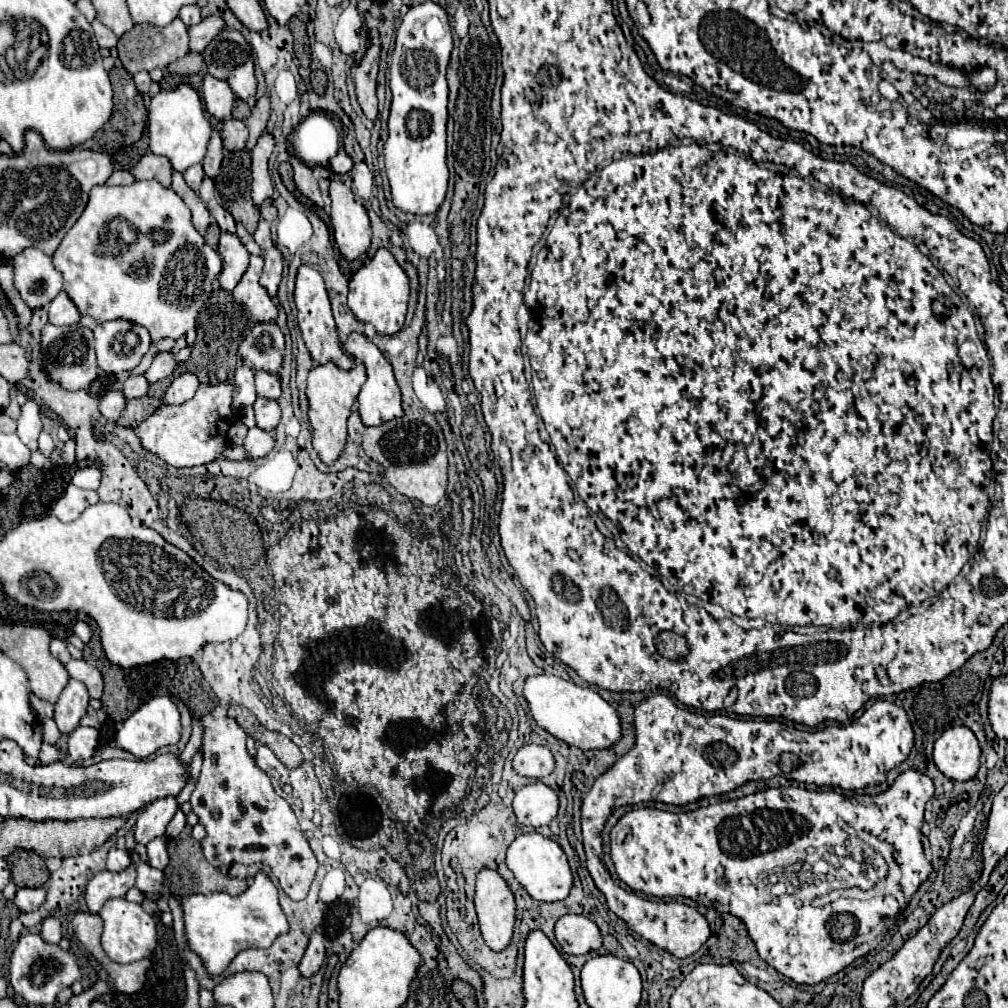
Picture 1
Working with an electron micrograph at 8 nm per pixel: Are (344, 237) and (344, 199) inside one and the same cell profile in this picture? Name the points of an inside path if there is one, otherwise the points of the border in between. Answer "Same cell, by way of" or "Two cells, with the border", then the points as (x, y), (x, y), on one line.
Same cell, by way of (342, 219)

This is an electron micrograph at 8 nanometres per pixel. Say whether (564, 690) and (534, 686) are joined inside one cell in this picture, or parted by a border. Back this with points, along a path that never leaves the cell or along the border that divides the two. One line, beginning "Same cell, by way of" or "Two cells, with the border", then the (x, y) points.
Same cell, by way of (549, 688)

